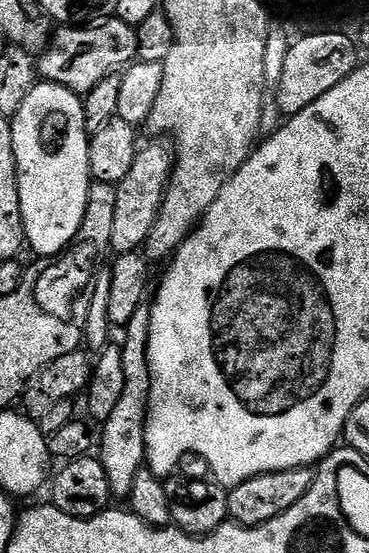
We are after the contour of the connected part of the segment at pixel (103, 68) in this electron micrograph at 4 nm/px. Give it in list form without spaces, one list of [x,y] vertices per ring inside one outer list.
[[[105,20],[99,24],[89,24],[83,28],[66,26],[55,31],[54,41],[39,55],[38,74],[45,82],[53,82],[70,92],[83,96],[89,94],[96,87],[98,80],[131,66],[135,58],[136,31],[125,22]]]

